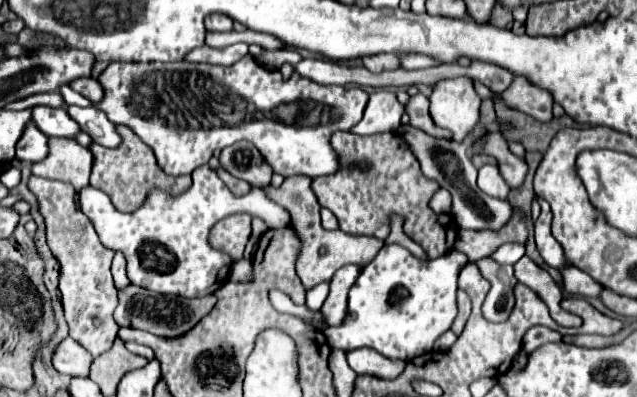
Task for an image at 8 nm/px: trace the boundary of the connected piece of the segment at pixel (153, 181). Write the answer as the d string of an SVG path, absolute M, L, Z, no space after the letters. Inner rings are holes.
M115 126L115 128L119 130L119 136L123 138L119 148L105 148L105 146L99 146L99 144L89 146L89 150L93 154L93 168L91 168L89 184L103 190L111 198L111 202L117 210L135 212L147 200L147 194L153 188L167 190L169 194L183 194L191 186L191 176L189 174L179 176L179 178L167 176L159 168L153 150L149 146L145 146L143 140L133 130L129 130L127 126Z

